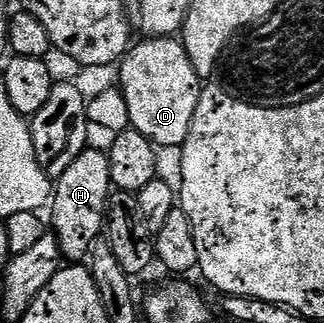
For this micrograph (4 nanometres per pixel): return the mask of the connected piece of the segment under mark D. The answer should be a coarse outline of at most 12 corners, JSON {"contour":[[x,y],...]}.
{"contour":[[181,39],[139,41],[120,61],[130,128],[181,149],[200,102]]}

